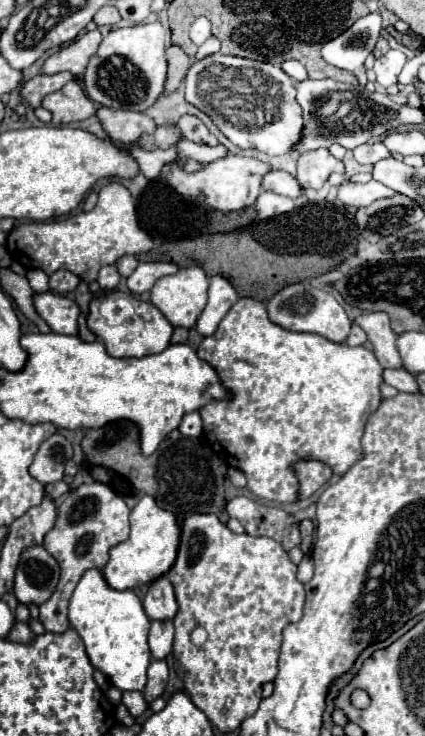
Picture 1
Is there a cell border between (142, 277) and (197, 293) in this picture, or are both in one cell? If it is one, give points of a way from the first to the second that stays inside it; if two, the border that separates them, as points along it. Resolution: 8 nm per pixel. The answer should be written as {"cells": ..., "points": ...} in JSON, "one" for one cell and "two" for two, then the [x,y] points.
{"cells":"two","points":[[148,294],[159,278],[177,274],[180,267]]}

